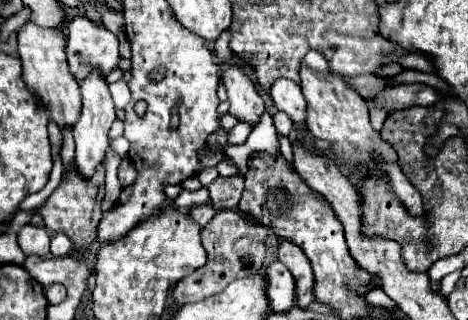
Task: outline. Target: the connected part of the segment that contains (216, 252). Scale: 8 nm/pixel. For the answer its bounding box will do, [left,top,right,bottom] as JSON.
[174,210,270,304]

